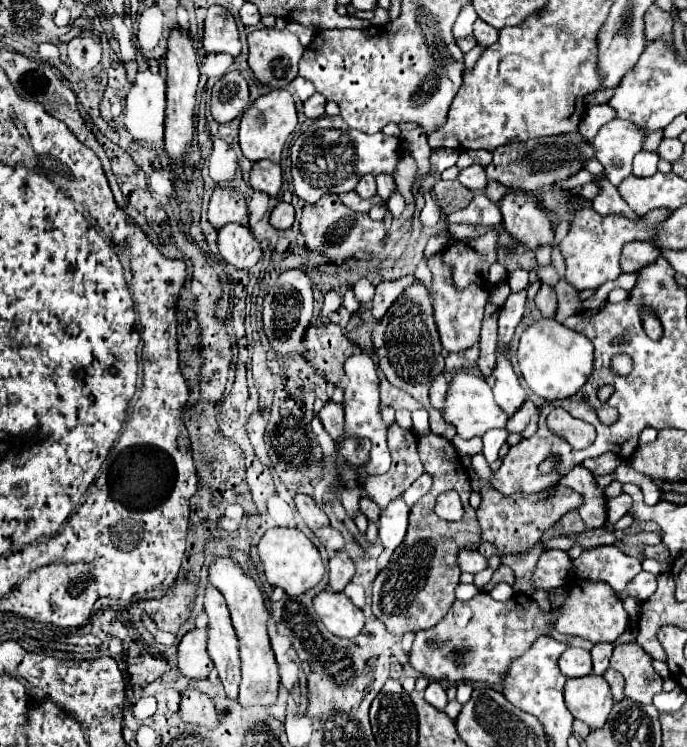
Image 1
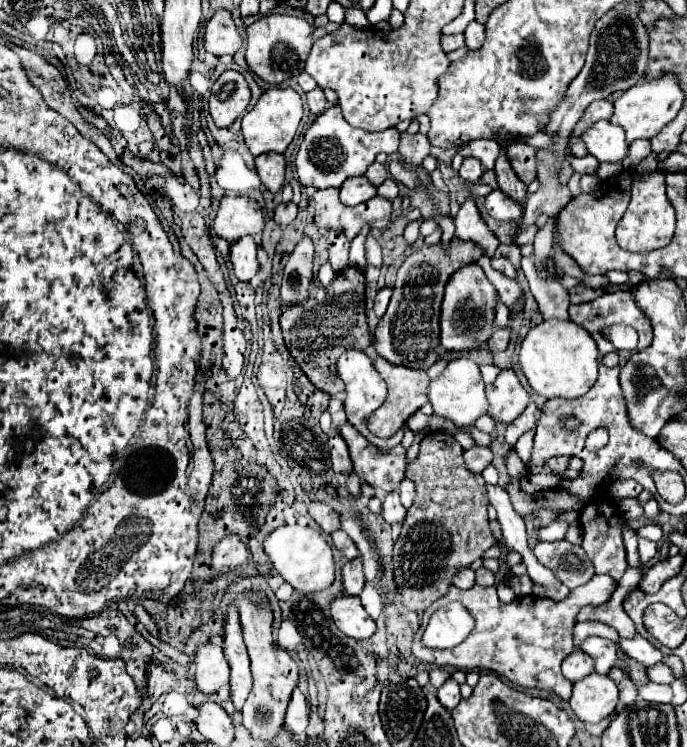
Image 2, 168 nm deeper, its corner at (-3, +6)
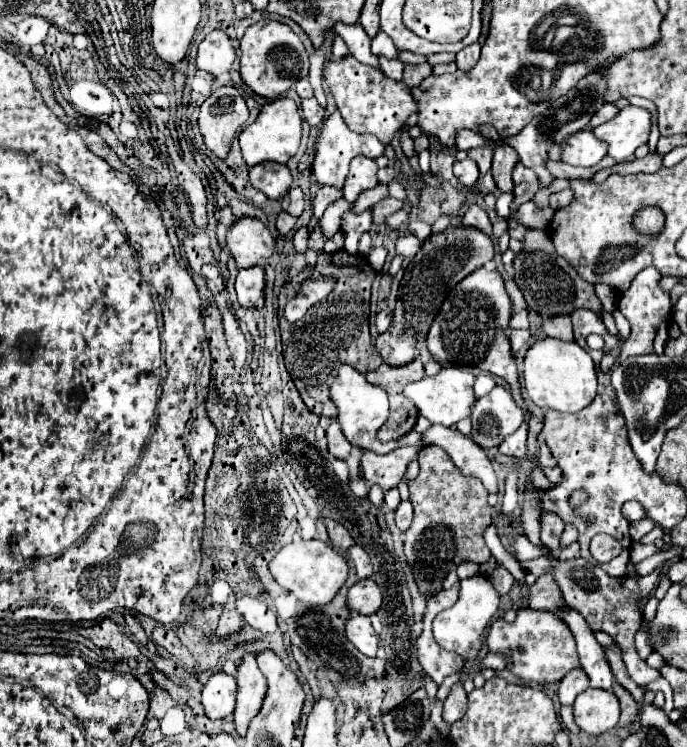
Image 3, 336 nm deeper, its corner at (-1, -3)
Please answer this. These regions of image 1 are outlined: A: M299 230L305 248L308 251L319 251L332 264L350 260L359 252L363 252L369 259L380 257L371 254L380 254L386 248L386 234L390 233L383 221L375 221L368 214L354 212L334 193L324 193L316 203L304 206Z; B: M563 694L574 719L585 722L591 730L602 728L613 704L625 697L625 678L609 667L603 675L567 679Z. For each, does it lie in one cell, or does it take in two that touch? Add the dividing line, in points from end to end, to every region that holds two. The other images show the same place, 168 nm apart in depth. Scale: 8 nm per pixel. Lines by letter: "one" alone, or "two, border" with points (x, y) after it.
A: one
B: two, border (603, 674), (612, 698), (615, 701)

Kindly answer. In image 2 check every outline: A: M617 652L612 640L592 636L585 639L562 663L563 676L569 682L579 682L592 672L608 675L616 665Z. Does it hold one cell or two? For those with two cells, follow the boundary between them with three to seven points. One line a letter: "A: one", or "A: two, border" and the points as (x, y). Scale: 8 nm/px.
A: two, border (577, 648), (592, 660), (594, 670)

